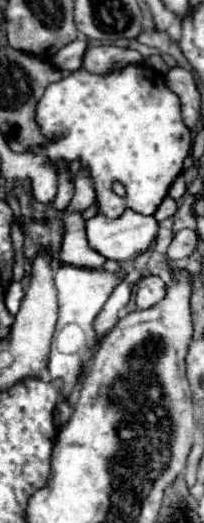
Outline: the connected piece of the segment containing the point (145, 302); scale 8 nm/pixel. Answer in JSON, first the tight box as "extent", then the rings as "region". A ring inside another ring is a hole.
{"extent":[137,276,167,310],"region":[[[147,276],[137,284],[137,308],[147,310],[159,304],[167,294],[167,284],[157,276]]]}

